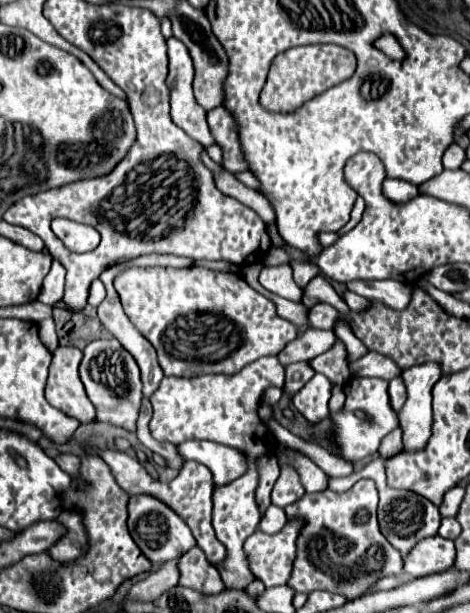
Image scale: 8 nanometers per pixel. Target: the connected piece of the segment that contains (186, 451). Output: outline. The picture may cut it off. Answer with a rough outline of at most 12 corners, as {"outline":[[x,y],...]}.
{"outline":[[209,440],[177,444],[183,460],[207,466],[215,484],[245,472],[237,450]]}

